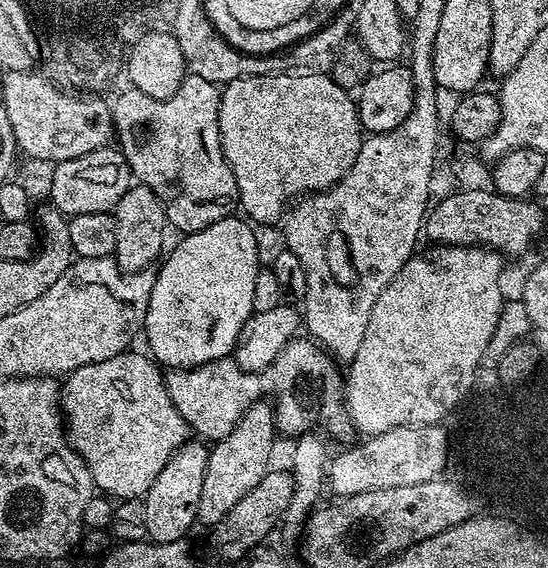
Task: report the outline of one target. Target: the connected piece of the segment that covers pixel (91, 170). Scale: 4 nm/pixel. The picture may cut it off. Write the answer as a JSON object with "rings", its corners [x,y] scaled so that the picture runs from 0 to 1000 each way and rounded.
{"rings":[[[188,261],[117,282],[97,294],[91,306],[91,349],[97,368],[133,380],[153,373],[206,373],[219,359],[219,345],[241,326],[237,292],[215,261]]]}

